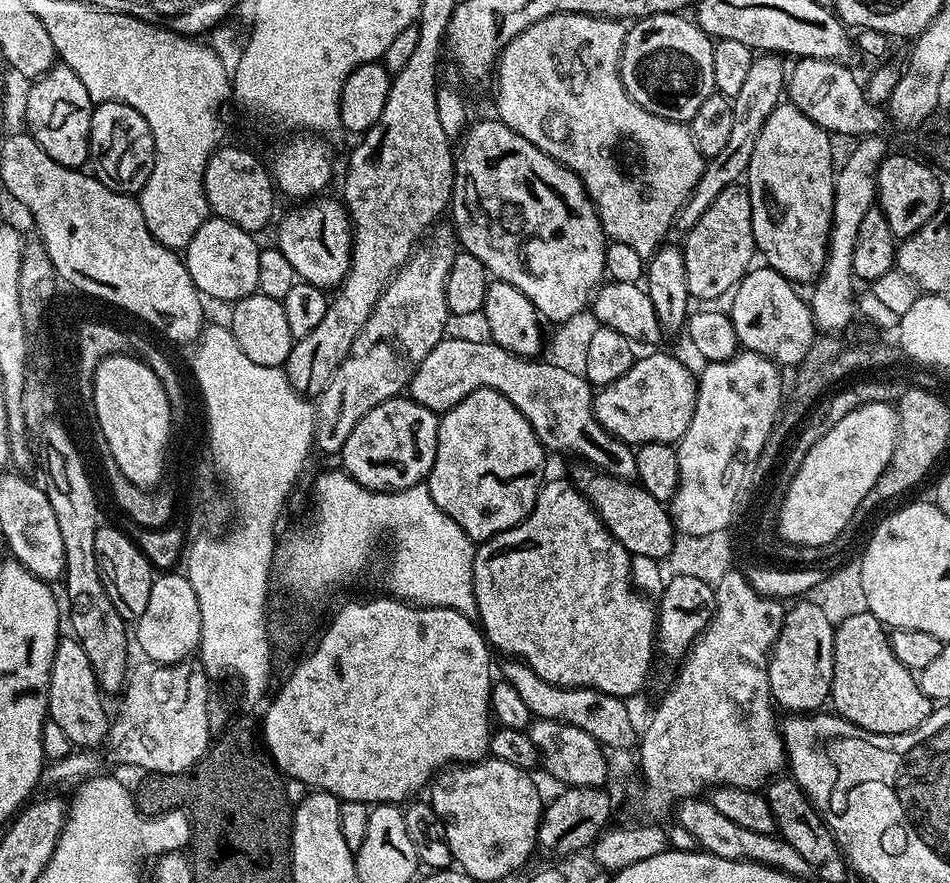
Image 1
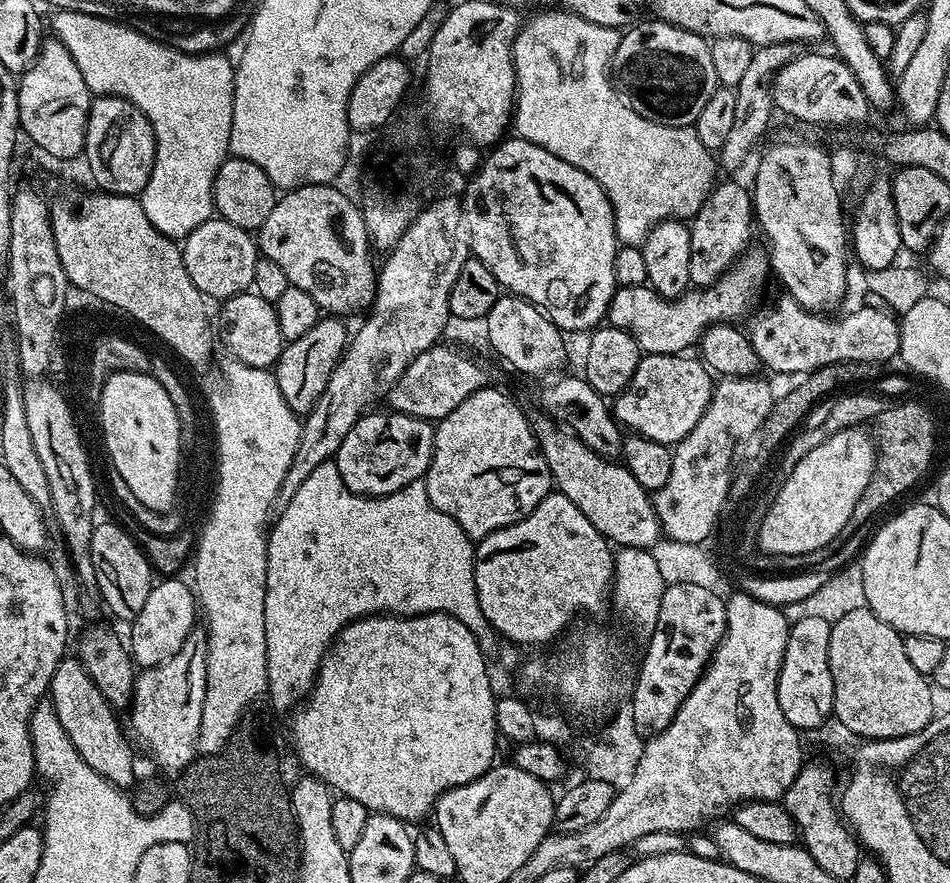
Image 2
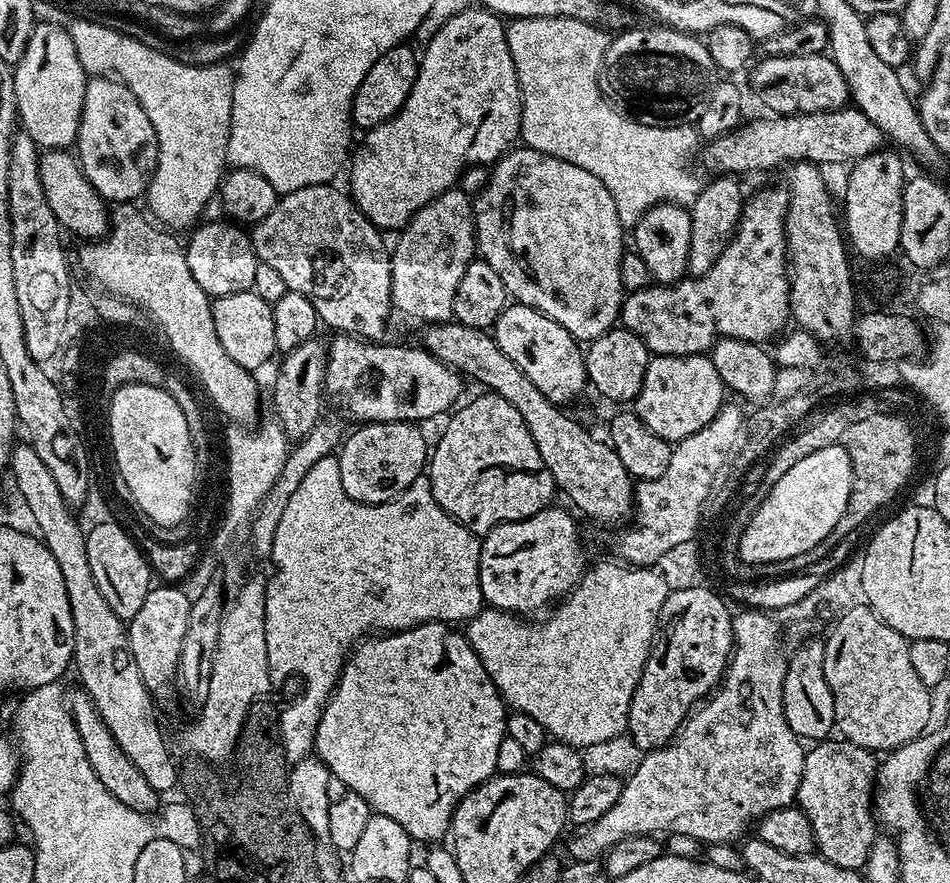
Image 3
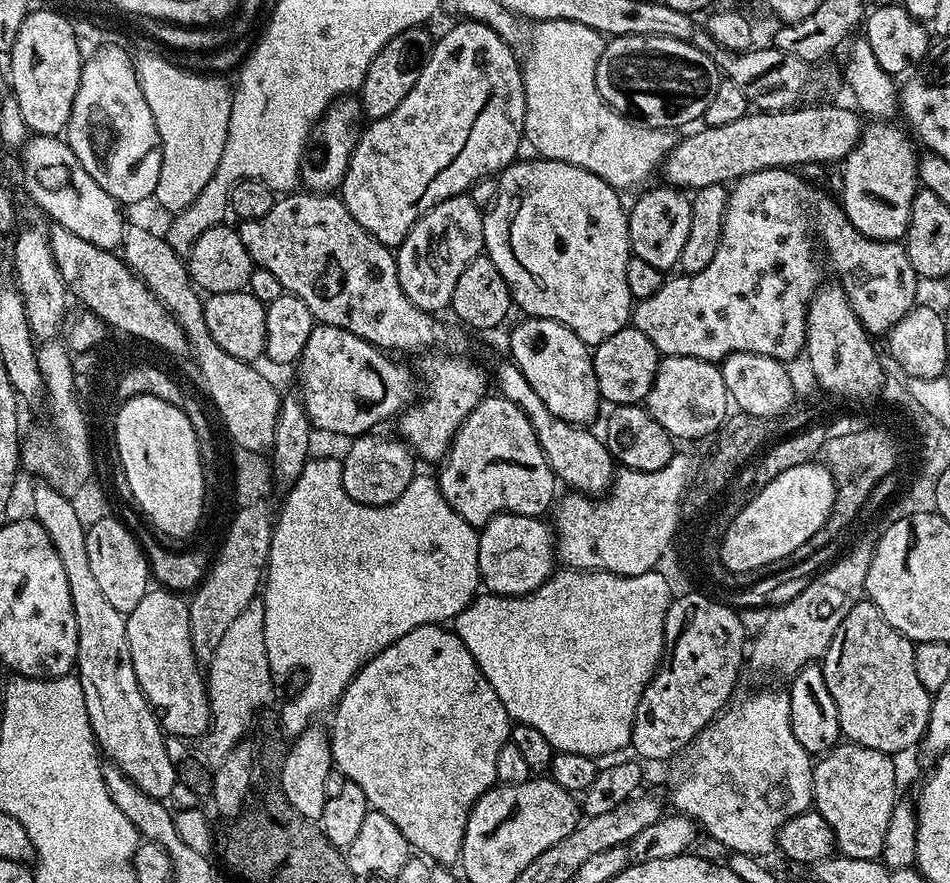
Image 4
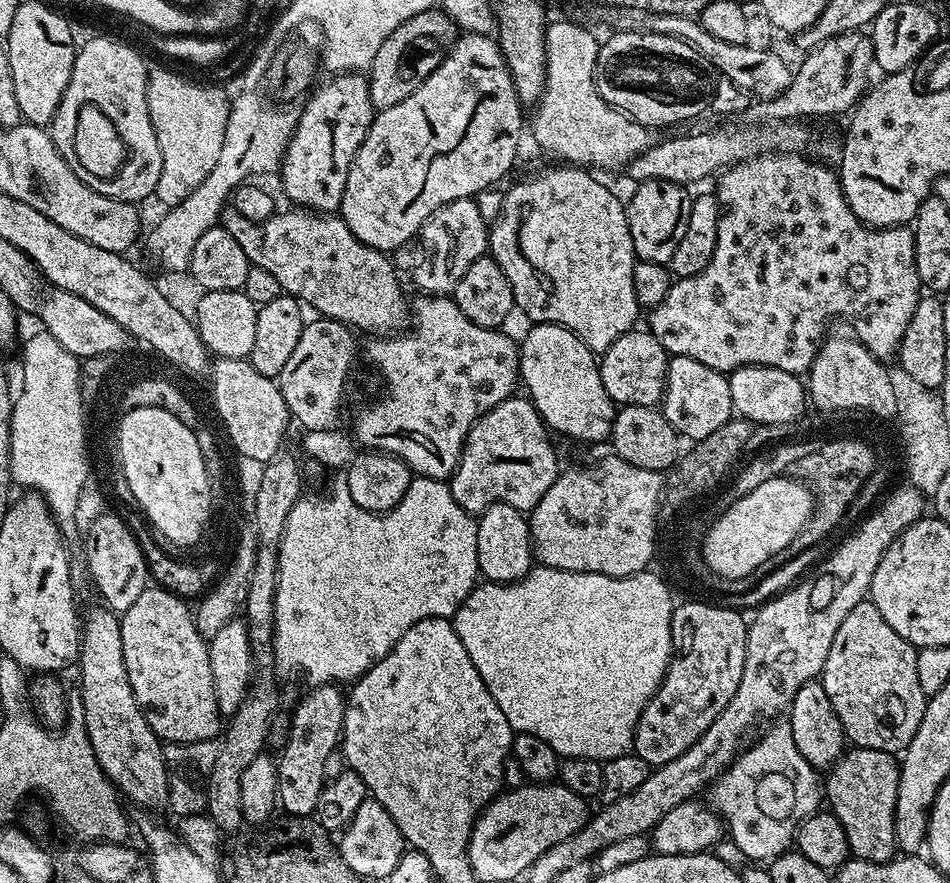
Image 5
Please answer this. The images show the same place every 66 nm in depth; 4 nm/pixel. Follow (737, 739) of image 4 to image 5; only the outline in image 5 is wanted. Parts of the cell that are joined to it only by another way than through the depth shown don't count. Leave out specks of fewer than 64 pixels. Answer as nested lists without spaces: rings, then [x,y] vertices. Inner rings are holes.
[[[776,722],[769,728],[772,729],[753,748],[745,747],[736,761],[710,785],[711,807],[726,825],[731,841],[752,862],[771,862],[789,851],[793,847],[800,823],[814,815],[822,804],[822,784],[821,781],[820,784],[816,781],[817,769],[806,762],[806,758],[798,750],[792,728],[787,722]]]

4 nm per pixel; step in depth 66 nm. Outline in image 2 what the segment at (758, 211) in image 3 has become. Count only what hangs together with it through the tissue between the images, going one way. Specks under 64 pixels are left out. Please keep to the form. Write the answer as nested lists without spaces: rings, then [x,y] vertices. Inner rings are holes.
[[[752,246],[708,288],[693,287],[676,299],[664,299],[648,284],[617,287],[606,320],[611,327],[626,330],[626,334],[638,342],[641,353],[649,356],[684,354],[712,324],[730,324],[740,322],[740,319],[743,321],[757,307],[756,296],[763,294],[768,276],[770,280],[770,261],[765,249]]]

